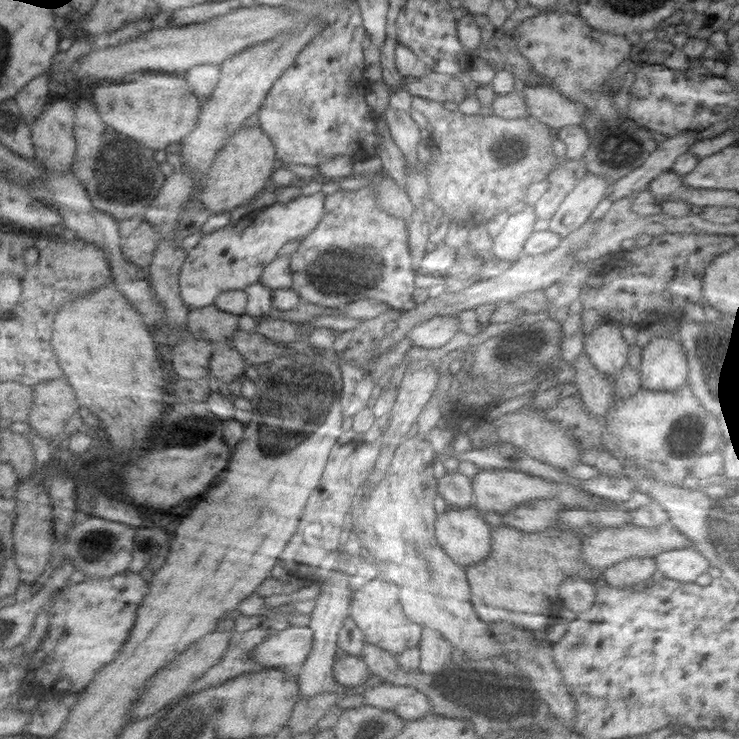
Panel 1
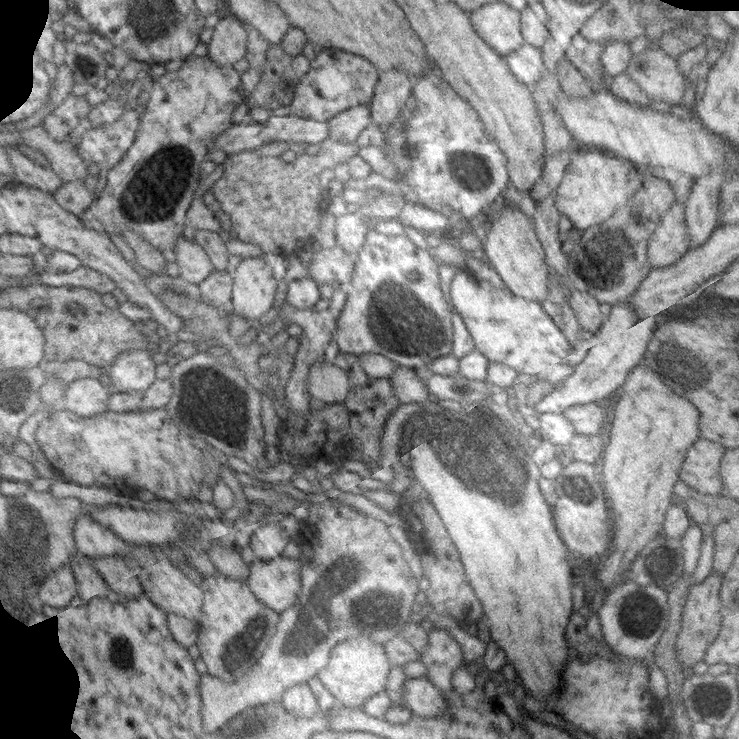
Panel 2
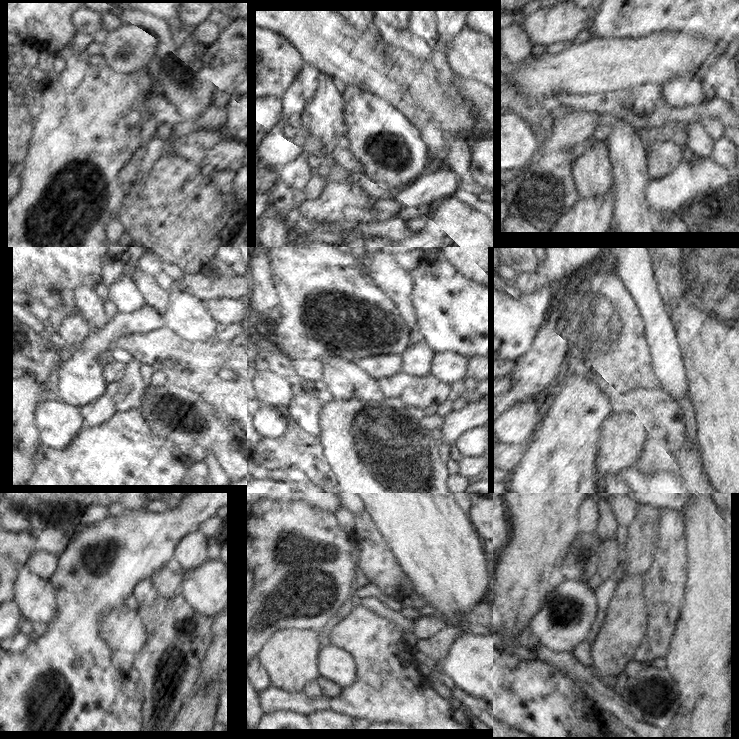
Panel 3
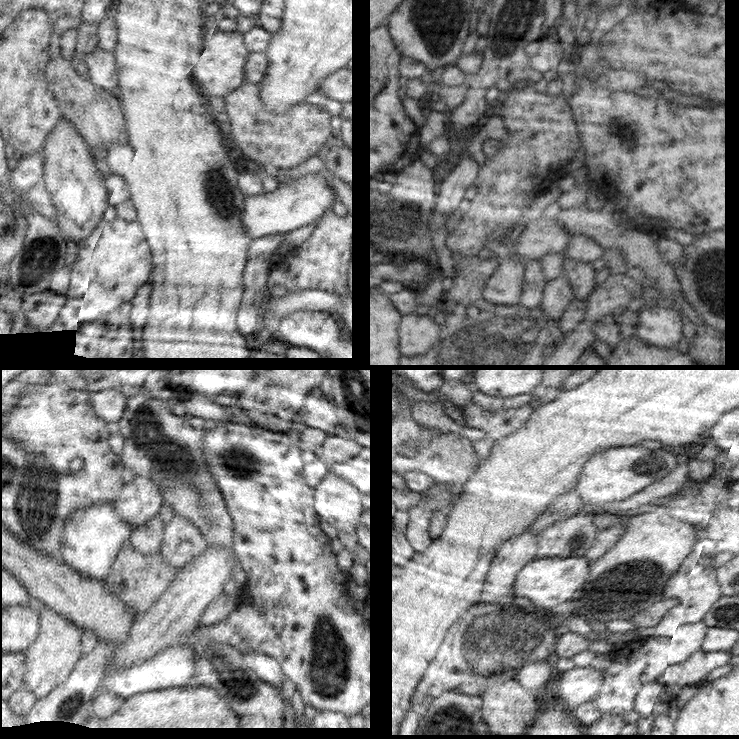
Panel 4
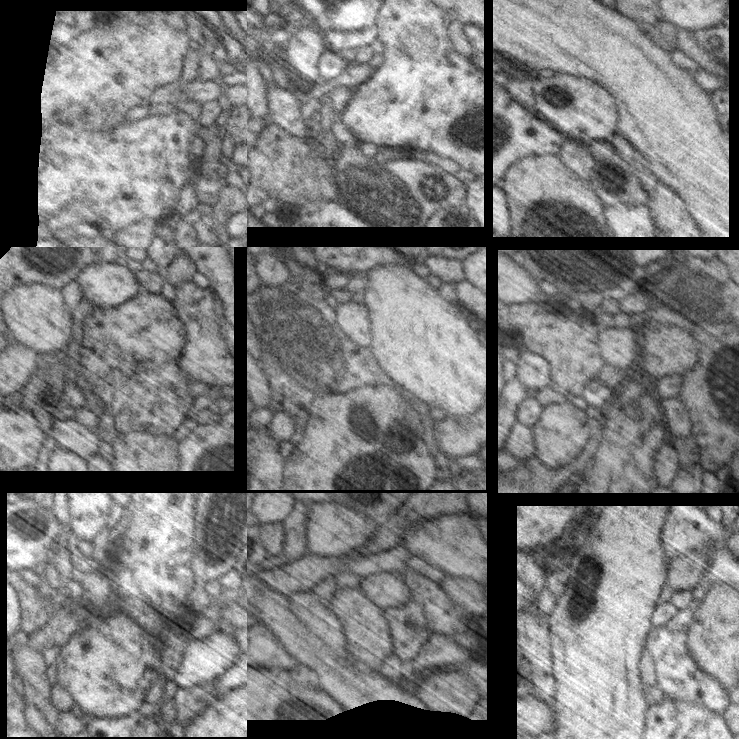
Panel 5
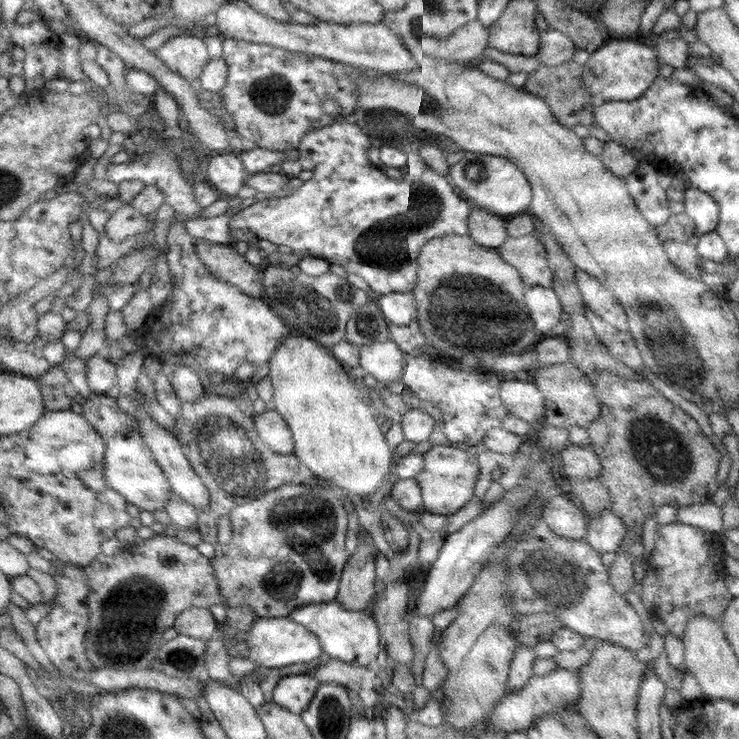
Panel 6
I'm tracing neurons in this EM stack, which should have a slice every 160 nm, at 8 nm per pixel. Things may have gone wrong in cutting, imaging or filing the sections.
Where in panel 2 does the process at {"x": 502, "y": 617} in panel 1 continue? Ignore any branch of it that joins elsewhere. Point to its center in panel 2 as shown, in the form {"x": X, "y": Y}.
{"x": 236, "y": 629}

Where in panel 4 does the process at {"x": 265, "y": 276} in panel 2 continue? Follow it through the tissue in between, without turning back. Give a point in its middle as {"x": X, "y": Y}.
{"x": 502, "y": 288}

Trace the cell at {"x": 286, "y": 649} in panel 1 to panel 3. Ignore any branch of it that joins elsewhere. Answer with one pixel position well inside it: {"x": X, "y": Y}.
{"x": 336, "y": 664}

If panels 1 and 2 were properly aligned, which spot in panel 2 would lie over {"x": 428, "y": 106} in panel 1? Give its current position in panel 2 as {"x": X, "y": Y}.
{"x": 336, "y": 150}

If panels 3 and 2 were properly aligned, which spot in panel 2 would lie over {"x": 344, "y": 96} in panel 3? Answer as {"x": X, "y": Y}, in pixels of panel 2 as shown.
{"x": 426, "y": 113}

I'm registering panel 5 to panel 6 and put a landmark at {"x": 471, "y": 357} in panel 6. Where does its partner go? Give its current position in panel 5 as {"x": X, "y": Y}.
{"x": 579, "y": 304}

